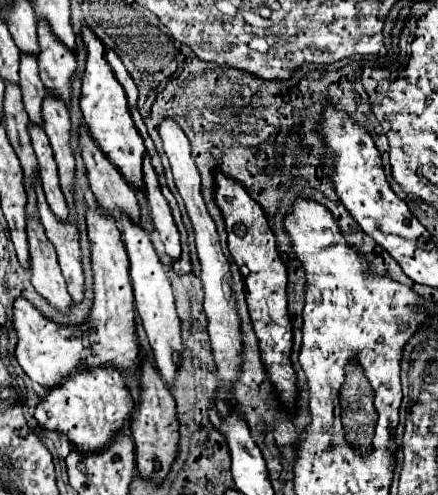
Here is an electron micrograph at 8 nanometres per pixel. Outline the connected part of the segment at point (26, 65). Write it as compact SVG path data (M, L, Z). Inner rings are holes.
M21 53L19 87L23 91L23 105L25 105L25 111L29 113L29 119L41 125L41 101L45 97L45 85L39 79L37 61L33 55Z

